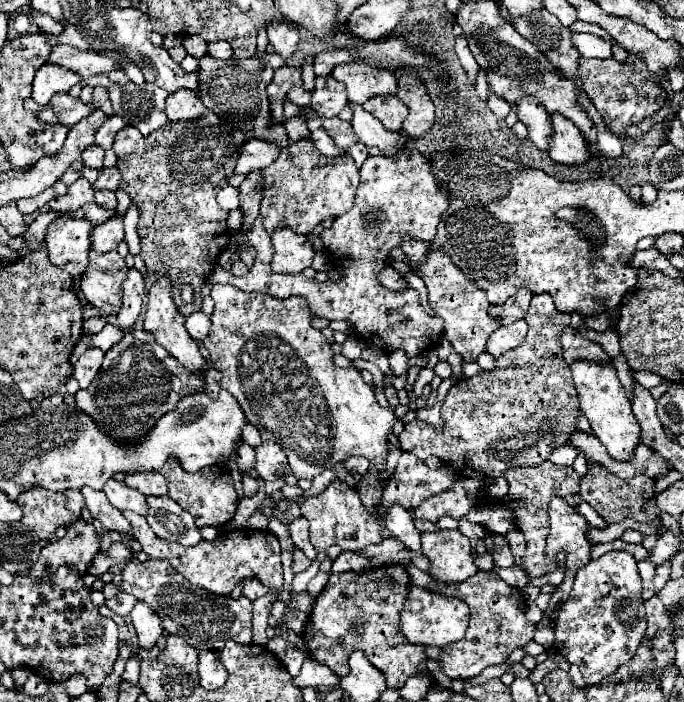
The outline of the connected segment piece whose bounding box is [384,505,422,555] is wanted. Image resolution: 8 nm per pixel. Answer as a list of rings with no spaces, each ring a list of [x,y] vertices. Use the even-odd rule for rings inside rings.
[[[392,505],[388,509],[388,515],[386,515],[386,527],[392,531],[392,535],[396,539],[400,539],[404,543],[404,547],[416,555],[420,555],[420,533],[418,529],[414,527],[414,521],[410,517],[410,513],[400,507],[400,505]]]

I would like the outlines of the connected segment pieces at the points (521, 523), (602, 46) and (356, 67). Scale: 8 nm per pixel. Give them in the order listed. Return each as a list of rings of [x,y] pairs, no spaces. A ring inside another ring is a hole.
[[[544,461],[536,467],[518,467],[518,469],[510,469],[506,473],[510,491],[504,499],[500,499],[498,503],[502,507],[510,507],[514,511],[518,529],[524,533],[526,537],[526,553],[522,557],[520,567],[524,569],[526,575],[530,577],[542,577],[550,571],[554,571],[552,563],[548,563],[544,559],[544,545],[546,545],[546,527],[548,527],[548,499],[552,495],[560,495],[564,497],[572,507],[576,507],[576,503],[572,501],[572,493],[578,491],[578,479],[580,475],[572,469],[572,467],[564,467],[564,465],[554,465],[550,461]]]
[[[574,33],[574,35],[572,35],[572,41],[574,41],[574,45],[578,47],[580,55],[584,55],[584,57],[588,57],[588,55],[610,57],[610,55],[612,55],[610,43],[602,41],[600,37],[596,37],[596,35],[592,35],[592,33]]]
[[[360,61],[336,65],[332,77],[346,85],[350,103],[364,103],[374,95],[386,95],[396,91],[394,73],[380,67],[368,67]]]

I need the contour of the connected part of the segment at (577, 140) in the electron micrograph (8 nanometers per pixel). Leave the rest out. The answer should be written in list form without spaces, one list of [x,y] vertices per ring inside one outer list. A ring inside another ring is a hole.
[[[552,115],[554,137],[552,147],[548,149],[550,157],[562,165],[582,165],[590,159],[588,145],[578,127],[562,115]]]

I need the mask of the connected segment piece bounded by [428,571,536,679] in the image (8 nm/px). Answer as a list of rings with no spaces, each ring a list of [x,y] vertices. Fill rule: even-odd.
[[[478,571],[474,577],[462,583],[438,583],[438,585],[428,585],[428,589],[462,599],[470,607],[472,615],[464,639],[442,647],[440,665],[450,679],[478,677],[486,667],[504,663],[516,647],[524,647],[534,637],[536,625],[530,623],[524,615],[524,597],[520,589],[504,583],[500,575],[494,571],[492,573]]]

